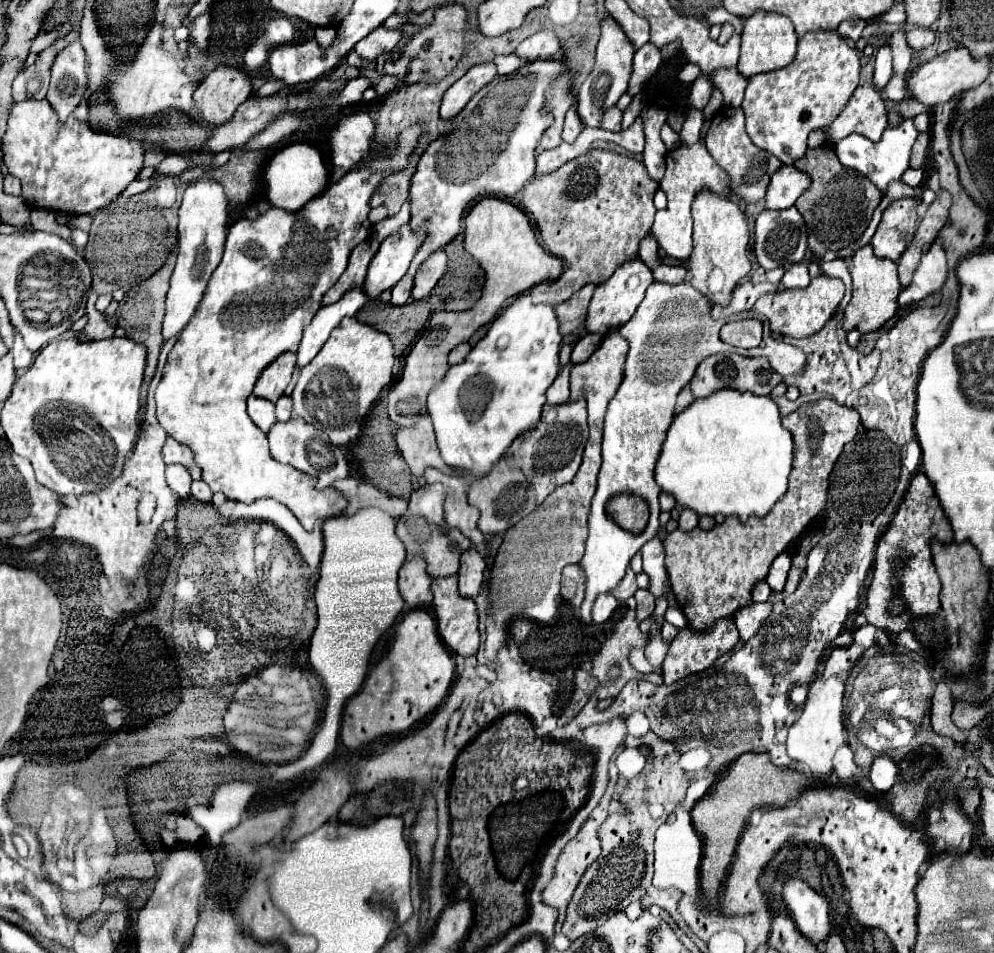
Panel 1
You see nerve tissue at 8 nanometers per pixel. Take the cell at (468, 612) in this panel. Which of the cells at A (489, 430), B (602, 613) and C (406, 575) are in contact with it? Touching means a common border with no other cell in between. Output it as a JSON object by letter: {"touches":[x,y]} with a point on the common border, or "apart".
{"A":"apart","B":"apart","C":{"touches":[431,593]}}

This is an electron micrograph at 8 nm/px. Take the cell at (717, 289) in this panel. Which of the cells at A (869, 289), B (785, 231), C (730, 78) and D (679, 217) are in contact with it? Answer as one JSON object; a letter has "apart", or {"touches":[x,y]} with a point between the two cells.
{"A":"apart","B":{"touches":[751,244]},"C":"apart","D":{"touches":[691,212]}}

